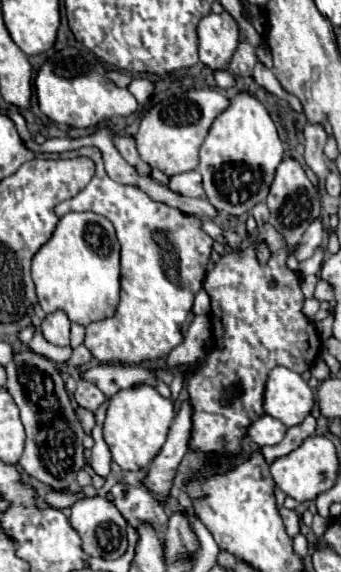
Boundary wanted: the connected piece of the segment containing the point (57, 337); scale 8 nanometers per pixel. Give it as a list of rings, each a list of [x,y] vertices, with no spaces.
[[[56,310],[52,314],[46,314],[40,328],[42,328],[44,338],[50,344],[56,344],[56,346],[68,346],[70,344],[70,320],[68,320],[66,312]]]

